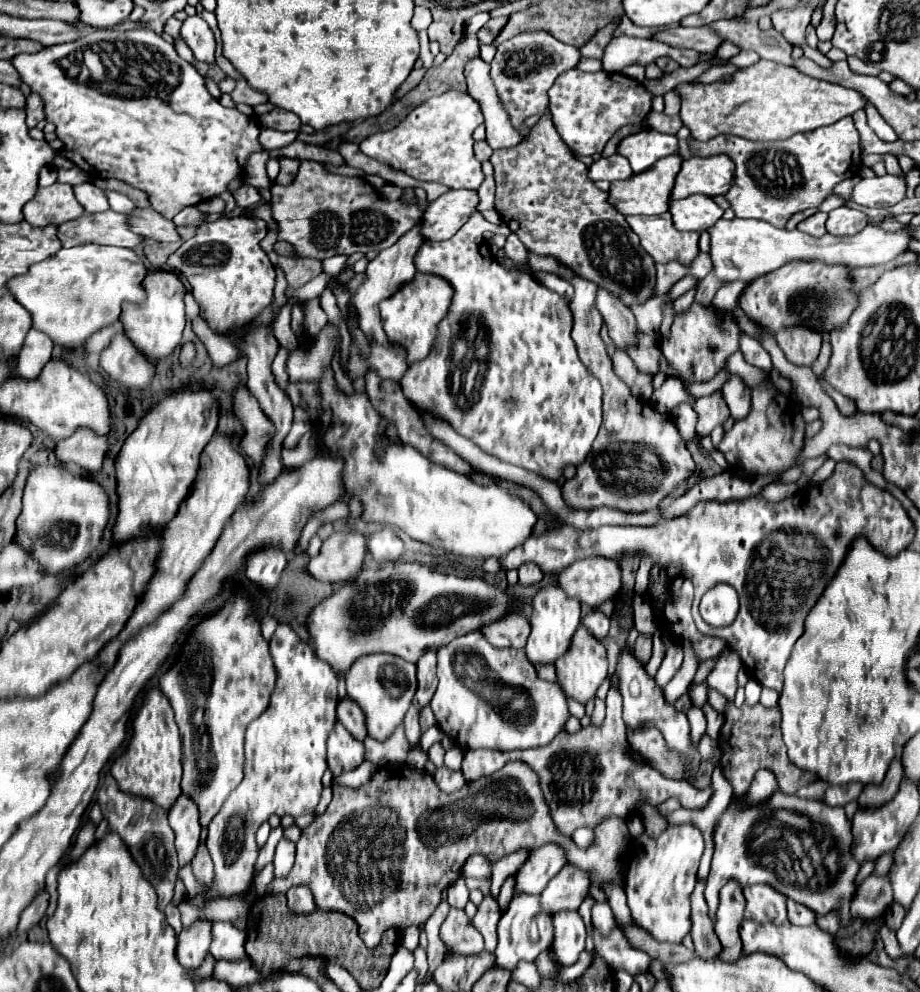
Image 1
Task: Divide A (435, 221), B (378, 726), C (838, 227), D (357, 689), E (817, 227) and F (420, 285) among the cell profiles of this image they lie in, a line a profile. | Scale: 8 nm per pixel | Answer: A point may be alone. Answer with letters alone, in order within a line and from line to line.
A
B D
C
E
F

